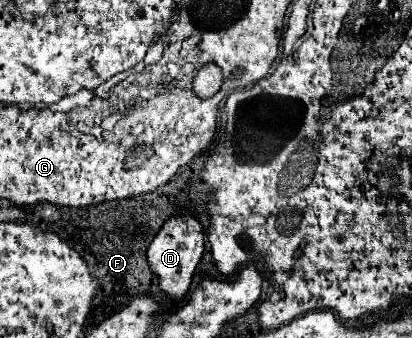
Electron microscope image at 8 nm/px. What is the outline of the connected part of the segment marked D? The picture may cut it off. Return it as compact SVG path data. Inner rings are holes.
M181 211L179 215L173 215L163 229L157 233L153 243L147 249L147 261L153 277L157 279L159 289L171 299L171 303L181 301L191 285L191 277L201 261L205 249L205 237L203 237L203 225L193 217L189 211Z

